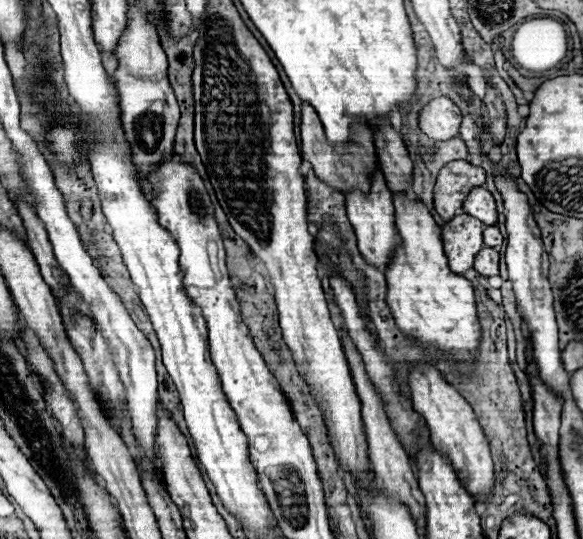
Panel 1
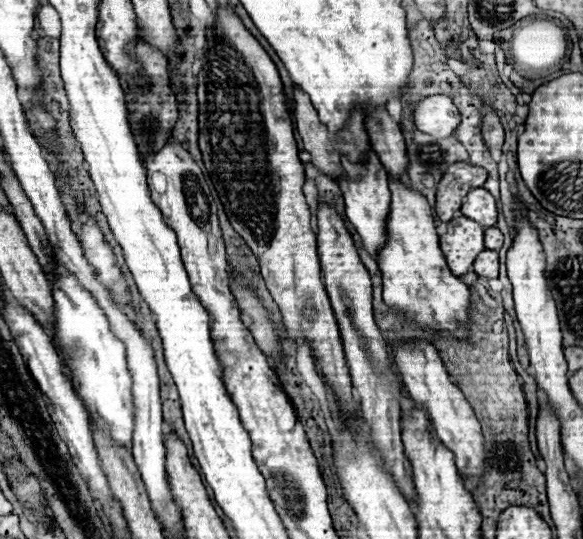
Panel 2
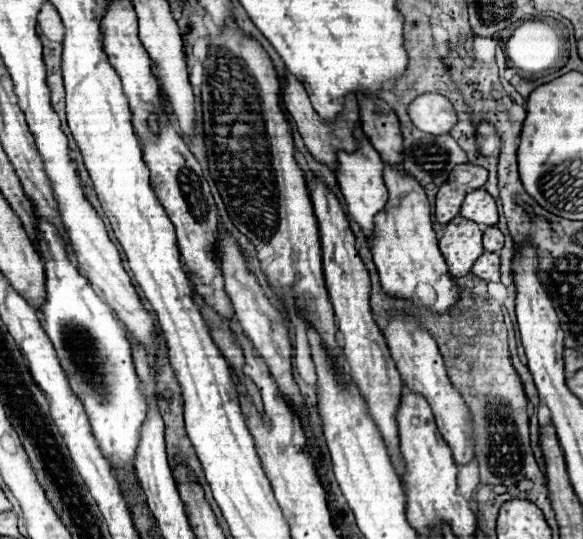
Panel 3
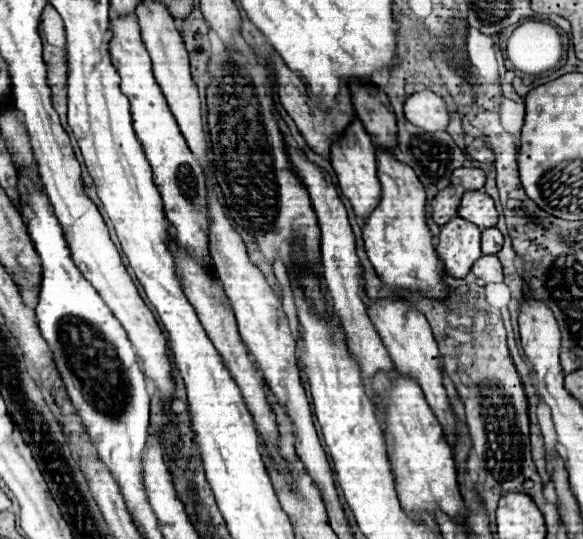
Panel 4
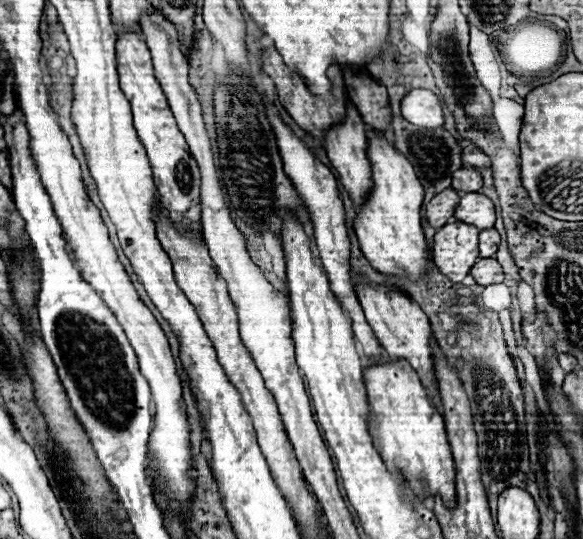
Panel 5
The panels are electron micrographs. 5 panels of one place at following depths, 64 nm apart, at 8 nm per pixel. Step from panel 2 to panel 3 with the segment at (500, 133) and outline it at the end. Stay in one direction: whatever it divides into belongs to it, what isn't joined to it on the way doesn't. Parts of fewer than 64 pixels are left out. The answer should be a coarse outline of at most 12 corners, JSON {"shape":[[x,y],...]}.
{"shape":[[490,124],[476,130],[480,156],[498,156],[500,138]]}

